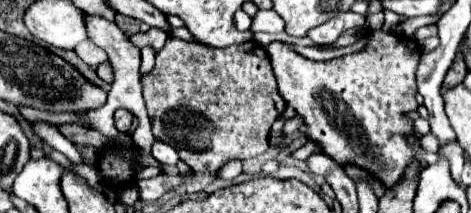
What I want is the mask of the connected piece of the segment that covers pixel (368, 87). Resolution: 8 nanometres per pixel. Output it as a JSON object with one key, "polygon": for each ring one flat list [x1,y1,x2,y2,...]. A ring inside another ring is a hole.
{"polygon":[[378,29,366,33,366,47,362,51,330,61,306,59,282,41,272,41,268,45,268,55,274,67,274,77,278,81,280,95,284,95,284,101,304,117,308,127,308,139,318,141,324,153,336,163,356,163,360,167,366,167,386,187,392,187,400,181,406,165,412,159,418,159,408,141,404,139,404,135,412,133,412,121,406,119,404,113,410,109,418,109,416,67,422,51,412,39]]}

